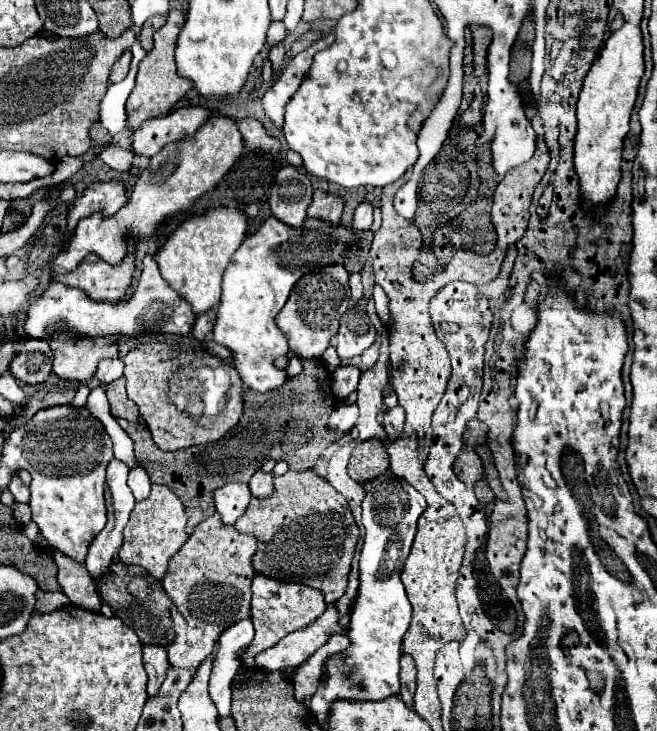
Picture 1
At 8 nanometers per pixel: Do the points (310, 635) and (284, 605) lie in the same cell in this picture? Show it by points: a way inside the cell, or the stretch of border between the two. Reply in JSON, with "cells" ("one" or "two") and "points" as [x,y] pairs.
{"cells":"two","points":[[254,666],[254,659],[260,653],[263,653],[263,650],[271,649],[287,634],[310,625],[311,622],[314,622],[325,612],[327,605]]}

